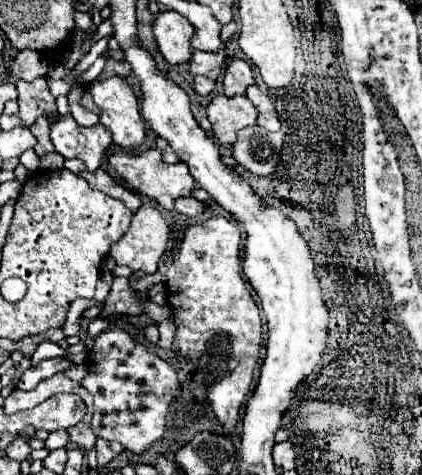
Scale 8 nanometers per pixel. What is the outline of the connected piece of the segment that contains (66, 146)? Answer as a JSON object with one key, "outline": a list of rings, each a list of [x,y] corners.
{"outline":[[[56,114],[56,124],[50,126],[50,138],[56,146],[56,152],[64,158],[78,158],[86,164],[90,172],[96,172],[106,154],[112,150],[112,134],[102,124],[94,128],[82,128],[72,116],[62,118]]]}

